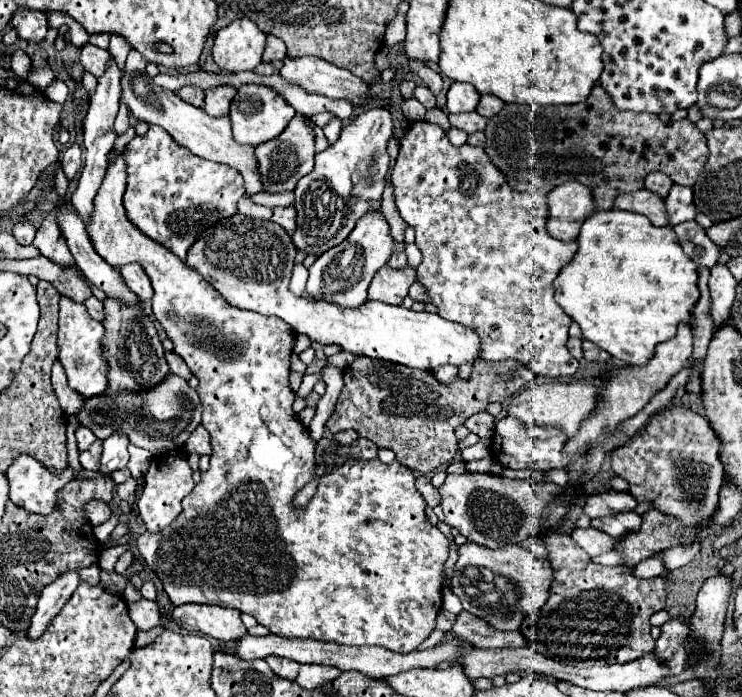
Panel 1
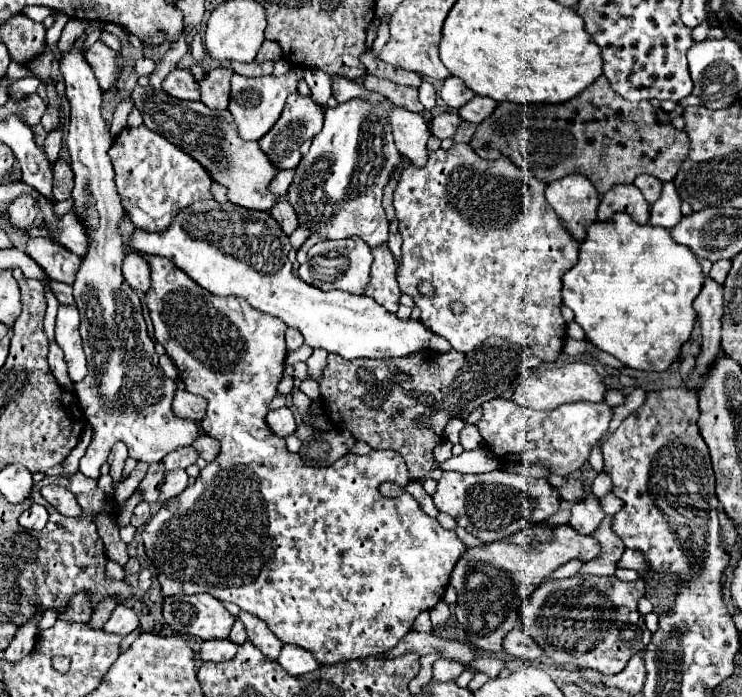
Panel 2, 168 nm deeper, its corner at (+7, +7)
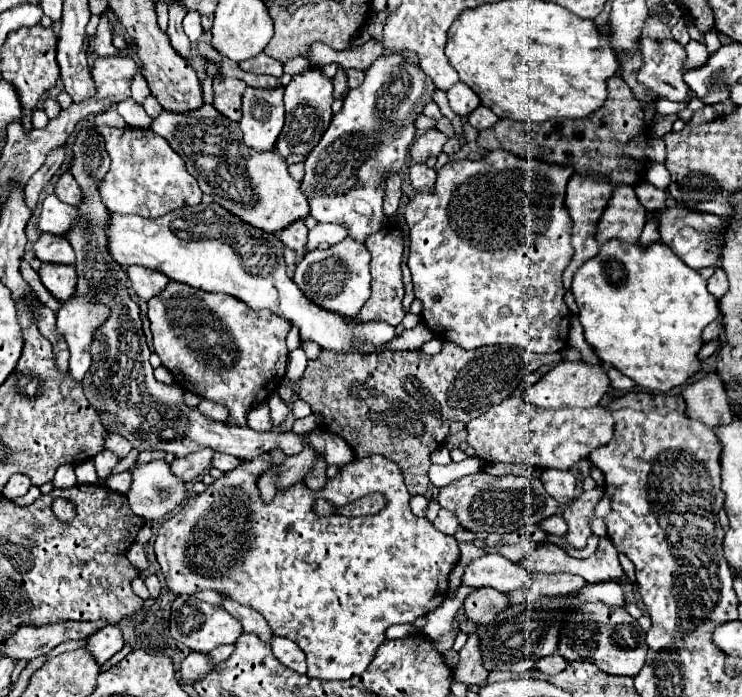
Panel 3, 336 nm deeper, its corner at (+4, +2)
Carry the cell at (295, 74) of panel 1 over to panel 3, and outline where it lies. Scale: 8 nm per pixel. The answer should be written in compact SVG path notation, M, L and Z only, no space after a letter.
M415 162L409 168L409 176L411 176L411 184L415 190L431 190L437 172L429 168L425 162Z

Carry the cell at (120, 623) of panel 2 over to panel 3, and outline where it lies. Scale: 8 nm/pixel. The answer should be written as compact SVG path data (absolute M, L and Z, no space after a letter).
M107 624L105 628L101 628L99 632L95 632L89 642L87 642L87 650L97 658L99 664L103 664L105 660L109 660L113 654L117 654L123 648L123 634L119 630L119 626L115 624Z

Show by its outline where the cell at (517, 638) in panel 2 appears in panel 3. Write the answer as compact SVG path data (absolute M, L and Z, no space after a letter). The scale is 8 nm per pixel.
M551 654L551 656L543 656L541 660L537 660L537 668L549 676L553 674L559 674L561 670L565 670L567 666L567 660L561 658L559 654Z

